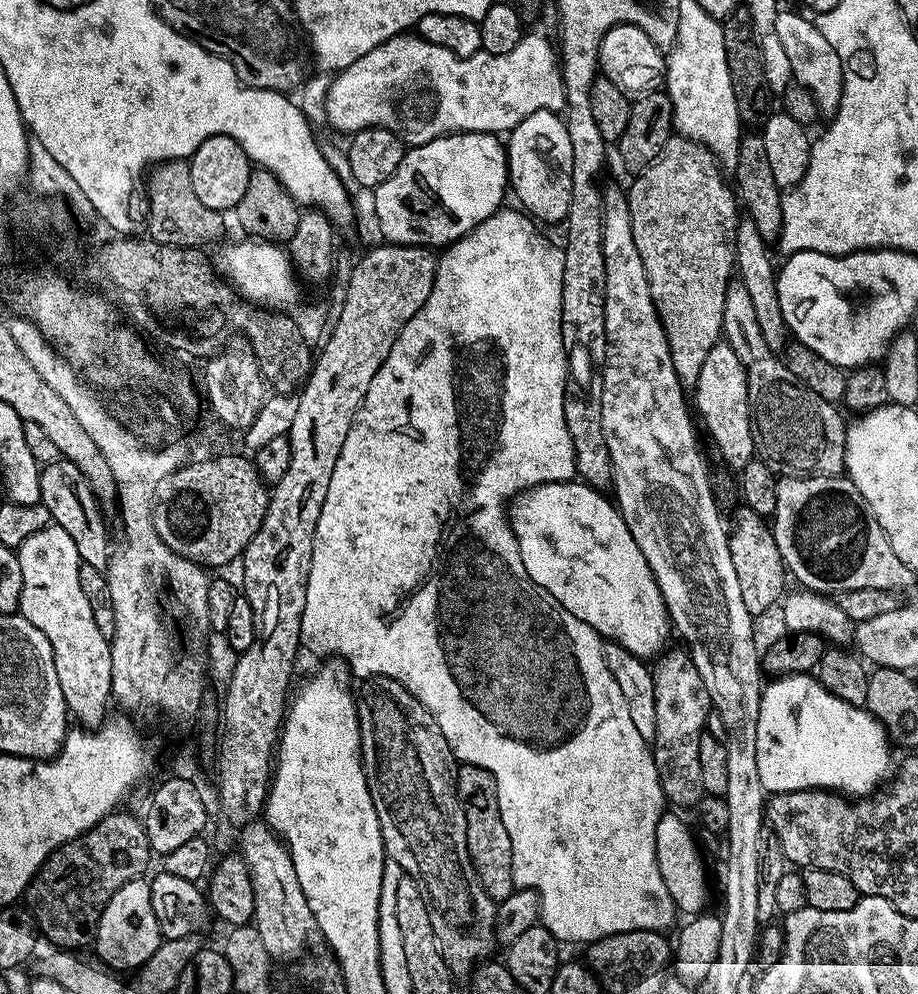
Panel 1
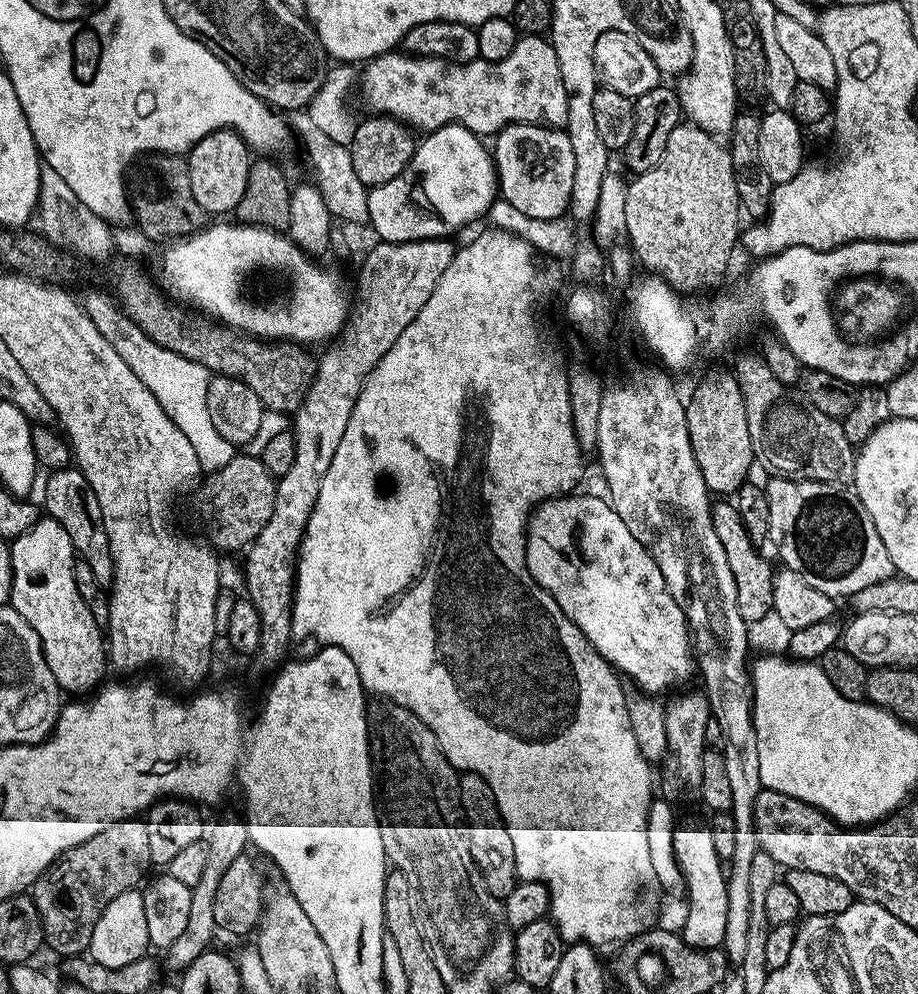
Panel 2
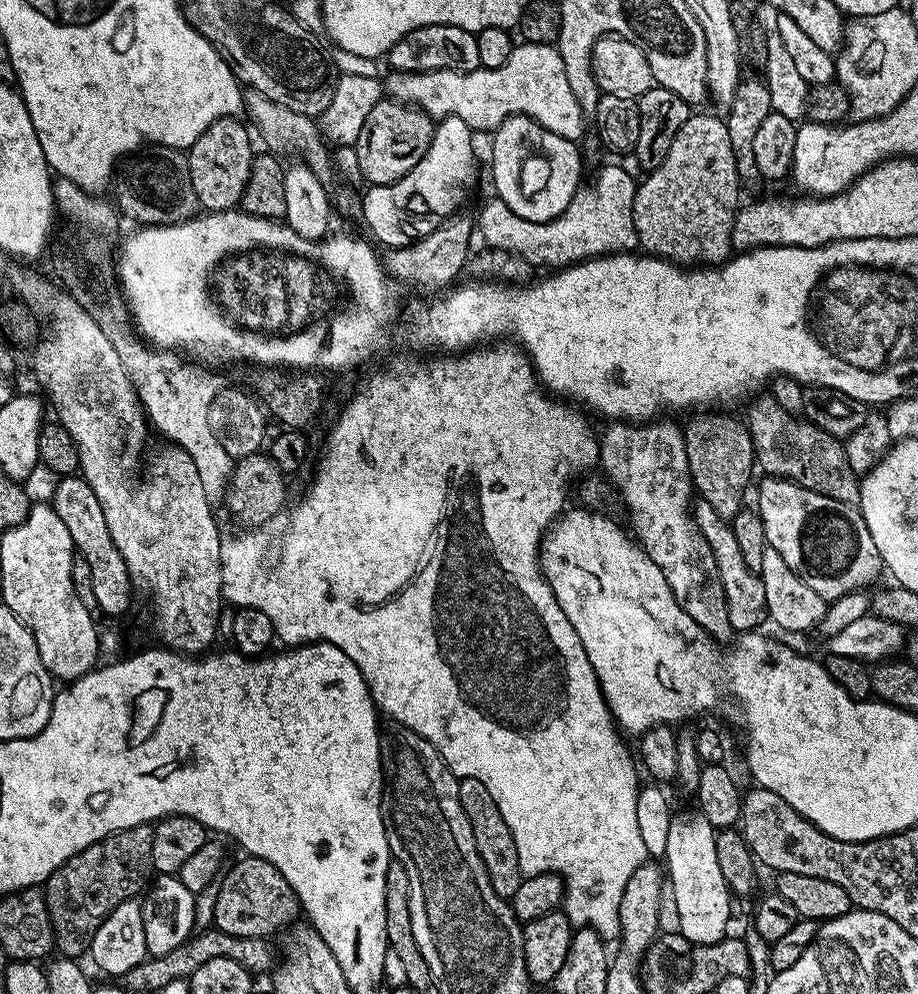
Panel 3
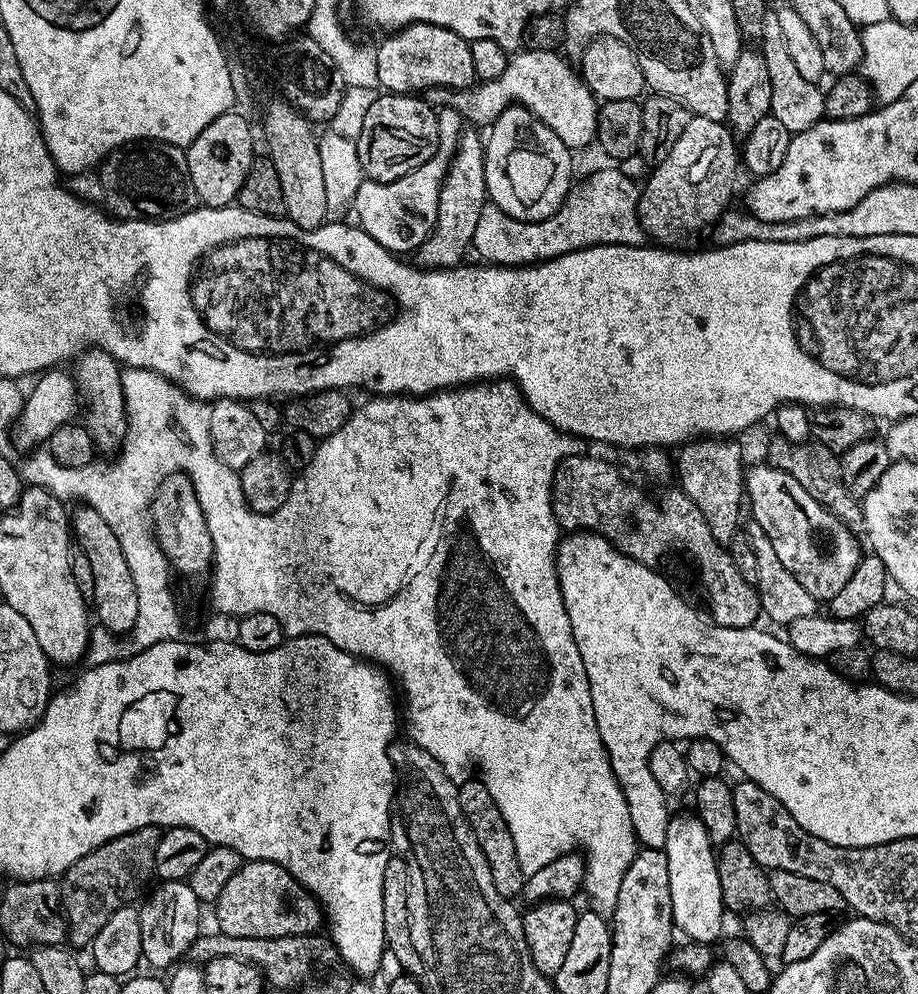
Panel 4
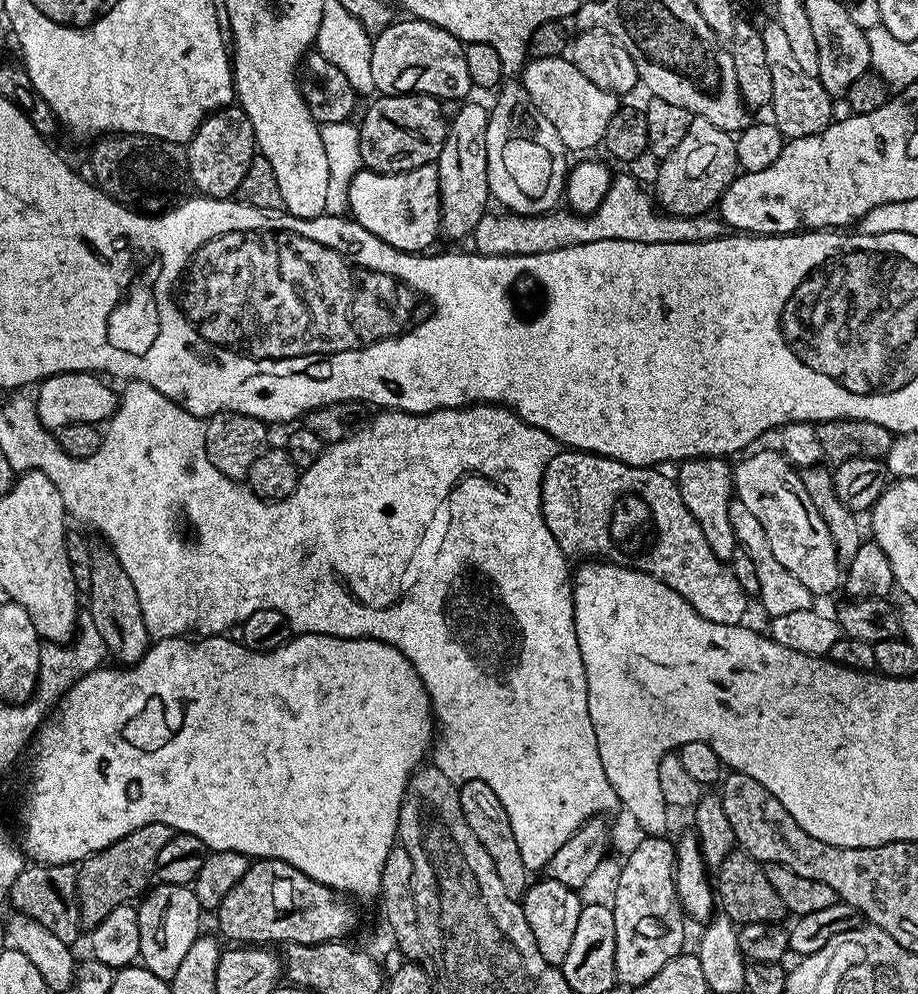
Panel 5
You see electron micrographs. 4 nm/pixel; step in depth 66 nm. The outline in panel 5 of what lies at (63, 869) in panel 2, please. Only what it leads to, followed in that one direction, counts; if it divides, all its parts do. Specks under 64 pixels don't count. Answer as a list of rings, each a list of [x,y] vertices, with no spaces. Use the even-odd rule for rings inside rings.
[[[147,824],[83,861],[76,874],[81,925],[98,925],[110,910],[139,901],[149,891],[156,875],[158,854],[173,834],[174,830],[165,824]]]

